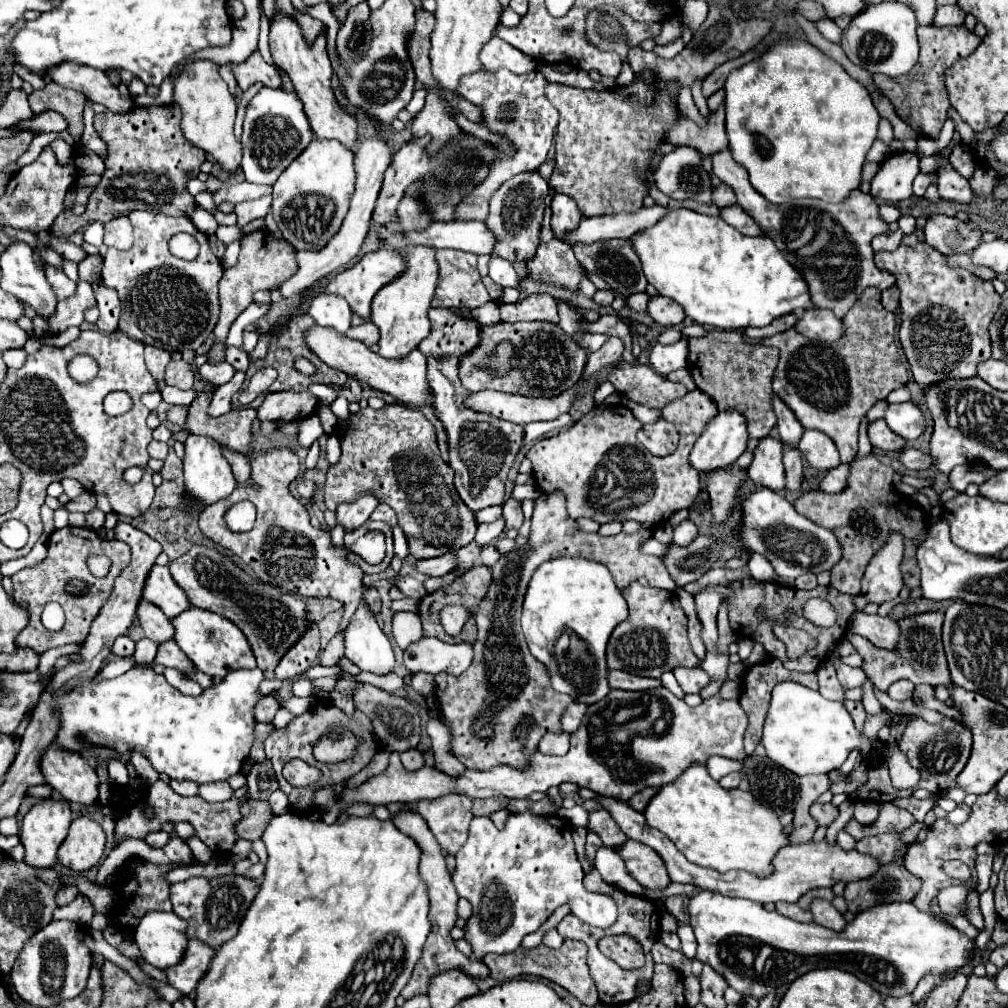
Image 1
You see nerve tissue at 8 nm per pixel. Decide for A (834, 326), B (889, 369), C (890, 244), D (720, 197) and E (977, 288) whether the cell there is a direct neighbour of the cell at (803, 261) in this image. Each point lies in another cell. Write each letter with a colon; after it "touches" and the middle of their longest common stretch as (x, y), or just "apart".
A: touches (831, 312)
B: touches (858, 296)
C: touches (874, 237)
D: touches (727, 185)
E: touches (884, 269)

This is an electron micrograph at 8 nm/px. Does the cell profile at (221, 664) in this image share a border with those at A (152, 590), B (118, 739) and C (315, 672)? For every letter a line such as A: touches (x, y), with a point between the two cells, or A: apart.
A: touches (181, 613)
B: touches (239, 668)
C: apart

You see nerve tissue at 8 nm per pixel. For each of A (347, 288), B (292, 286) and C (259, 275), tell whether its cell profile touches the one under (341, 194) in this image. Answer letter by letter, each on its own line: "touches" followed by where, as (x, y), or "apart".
A: apart
B: touches (346, 212)
C: touches (290, 244)

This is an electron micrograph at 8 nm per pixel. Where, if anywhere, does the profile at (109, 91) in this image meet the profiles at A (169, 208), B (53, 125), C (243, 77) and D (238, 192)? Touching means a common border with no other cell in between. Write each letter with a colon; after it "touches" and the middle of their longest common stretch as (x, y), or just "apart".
A: touches (119, 113)
B: apart
C: apart
D: apart

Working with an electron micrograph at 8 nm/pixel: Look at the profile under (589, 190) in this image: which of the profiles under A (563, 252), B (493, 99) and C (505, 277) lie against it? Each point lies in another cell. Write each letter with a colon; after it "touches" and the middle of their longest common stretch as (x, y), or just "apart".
A: apart
B: touches (556, 111)
C: apart

